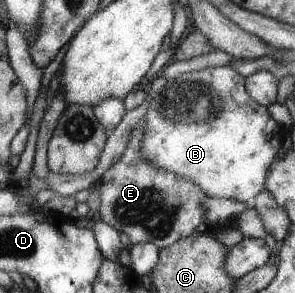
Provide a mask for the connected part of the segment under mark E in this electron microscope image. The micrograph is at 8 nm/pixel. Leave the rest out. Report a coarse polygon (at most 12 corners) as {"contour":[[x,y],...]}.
{"contour":[[143,118],[99,180],[98,218],[161,250],[204,222],[194,181],[140,156]]}

